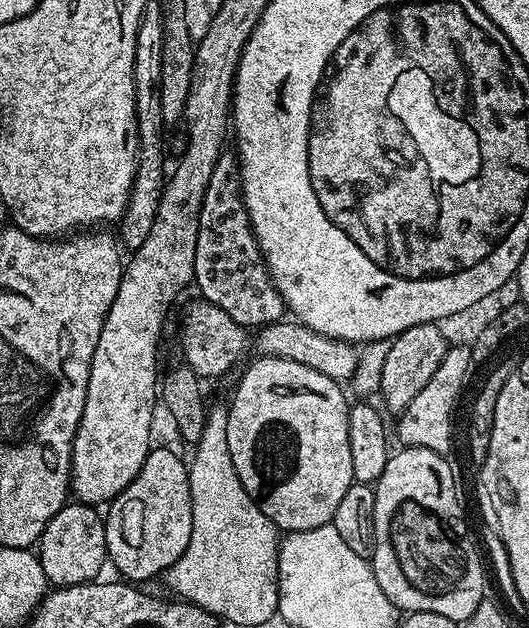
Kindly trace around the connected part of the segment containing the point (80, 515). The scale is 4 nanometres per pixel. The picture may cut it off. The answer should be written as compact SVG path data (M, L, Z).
M79 501L69 502L46 525L40 534L38 554L40 564L49 584L56 587L73 587L79 583L90 583L106 567L106 533L104 519L95 506Z

